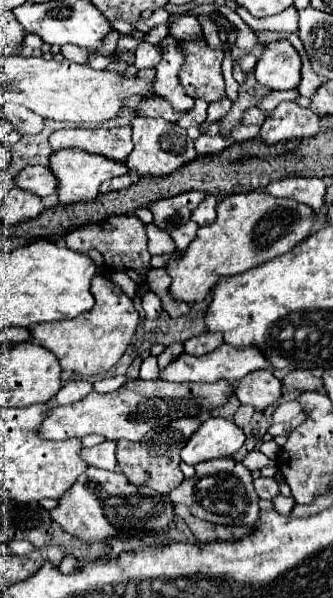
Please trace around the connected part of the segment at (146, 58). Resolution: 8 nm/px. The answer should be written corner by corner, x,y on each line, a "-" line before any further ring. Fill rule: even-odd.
140,43
134,55
136,55
136,59
134,59
134,67
136,69
156,67
156,45
152,45
152,43

